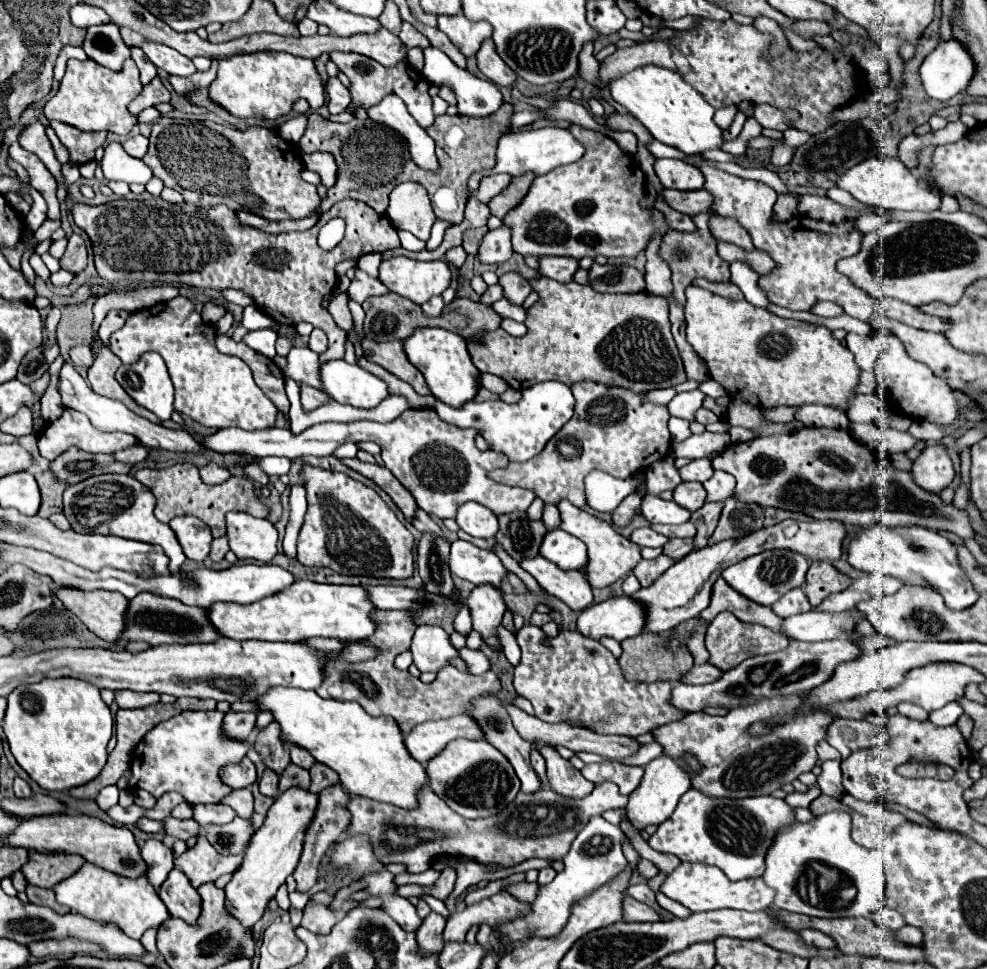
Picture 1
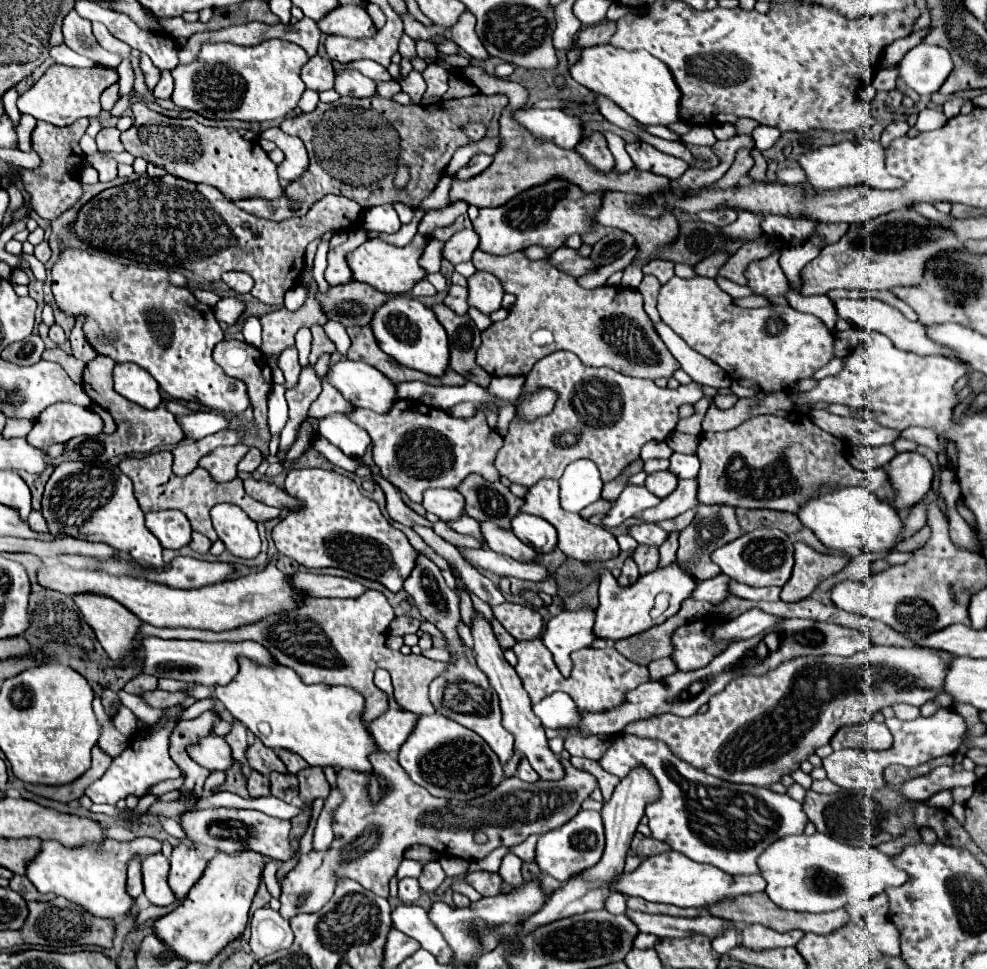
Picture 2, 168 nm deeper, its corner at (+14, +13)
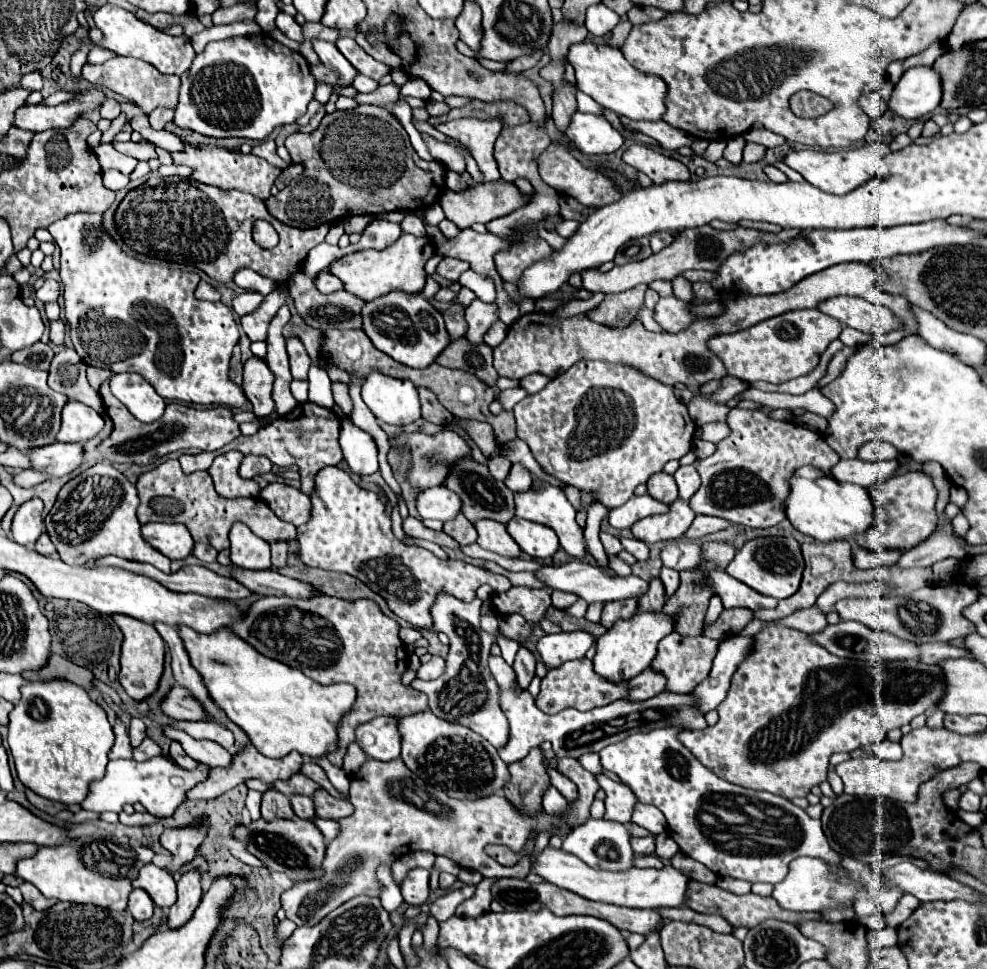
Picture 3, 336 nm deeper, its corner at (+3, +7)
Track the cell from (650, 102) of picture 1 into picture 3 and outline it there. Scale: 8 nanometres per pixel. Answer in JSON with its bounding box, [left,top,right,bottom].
[565,42,667,120]

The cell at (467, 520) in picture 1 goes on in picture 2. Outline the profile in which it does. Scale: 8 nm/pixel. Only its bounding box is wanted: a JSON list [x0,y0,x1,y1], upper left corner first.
[422,488,464,520]

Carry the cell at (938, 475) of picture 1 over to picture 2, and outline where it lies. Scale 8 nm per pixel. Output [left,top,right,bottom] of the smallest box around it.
[888,452,934,508]

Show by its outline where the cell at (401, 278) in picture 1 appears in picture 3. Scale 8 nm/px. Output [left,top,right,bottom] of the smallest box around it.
[329,234,433,300]

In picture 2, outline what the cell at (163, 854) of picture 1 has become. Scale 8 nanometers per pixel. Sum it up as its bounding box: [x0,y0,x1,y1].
[128,856,144,898]

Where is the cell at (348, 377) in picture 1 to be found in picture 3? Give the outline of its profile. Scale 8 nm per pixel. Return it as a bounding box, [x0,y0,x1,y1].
[363,372,421,424]

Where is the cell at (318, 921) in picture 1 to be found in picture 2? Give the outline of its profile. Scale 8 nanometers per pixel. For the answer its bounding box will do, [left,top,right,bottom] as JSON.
[280,752,598,920]

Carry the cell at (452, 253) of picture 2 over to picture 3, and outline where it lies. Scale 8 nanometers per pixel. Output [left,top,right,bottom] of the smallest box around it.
[437,258,469,282]

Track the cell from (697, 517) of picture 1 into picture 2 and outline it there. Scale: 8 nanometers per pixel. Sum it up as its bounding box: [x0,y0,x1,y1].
[660,532,678,566]

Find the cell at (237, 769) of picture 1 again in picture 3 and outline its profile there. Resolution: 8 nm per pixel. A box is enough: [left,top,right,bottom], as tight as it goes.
[161,726,231,768]

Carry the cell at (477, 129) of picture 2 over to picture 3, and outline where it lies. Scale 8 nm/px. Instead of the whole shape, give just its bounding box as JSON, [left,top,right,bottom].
[435,118,503,180]

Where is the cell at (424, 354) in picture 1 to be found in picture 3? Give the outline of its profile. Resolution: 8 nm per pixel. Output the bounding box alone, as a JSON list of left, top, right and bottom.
[361,290,449,368]

